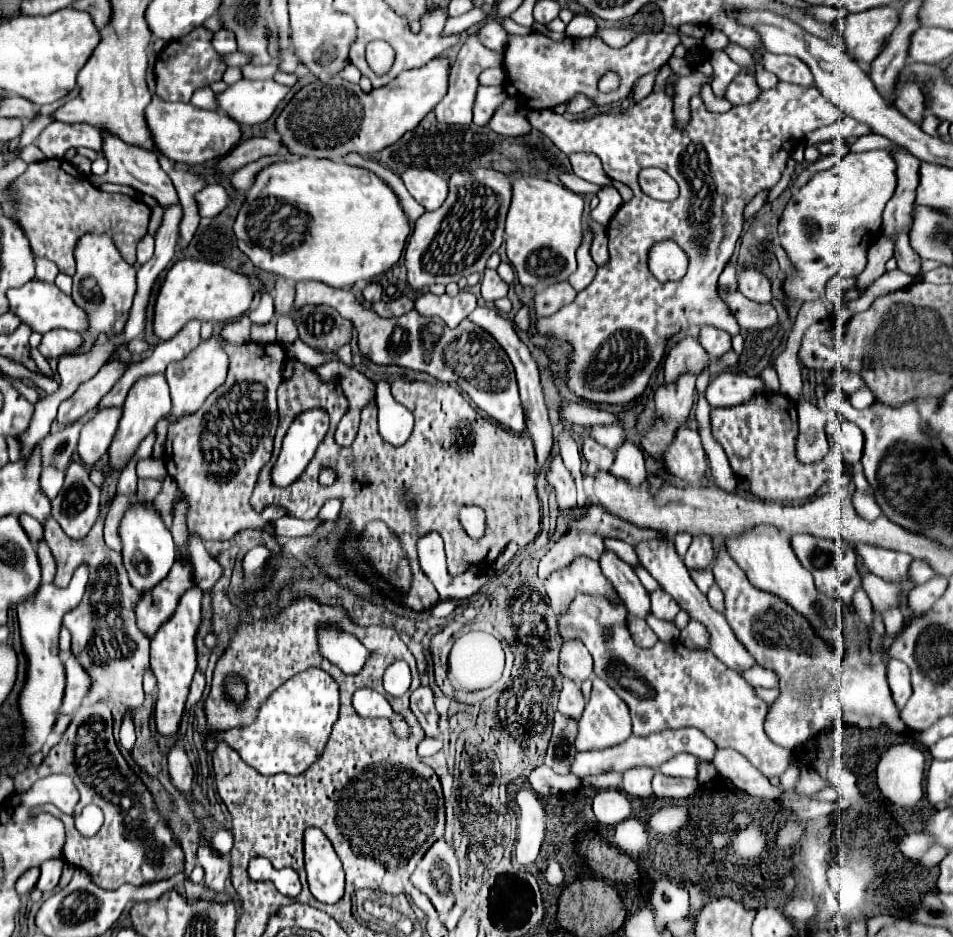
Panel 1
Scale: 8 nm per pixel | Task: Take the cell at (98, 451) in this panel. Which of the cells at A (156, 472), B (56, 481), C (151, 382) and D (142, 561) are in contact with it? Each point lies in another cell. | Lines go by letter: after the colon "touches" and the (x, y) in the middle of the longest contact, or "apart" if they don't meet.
A: apart
B: apart
C: touches (114, 434)
D: apart

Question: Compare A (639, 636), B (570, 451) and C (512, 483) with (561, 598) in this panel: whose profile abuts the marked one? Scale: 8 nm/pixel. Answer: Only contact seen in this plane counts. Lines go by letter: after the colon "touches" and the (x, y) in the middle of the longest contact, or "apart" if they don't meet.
A: apart
B: apart
C: apart

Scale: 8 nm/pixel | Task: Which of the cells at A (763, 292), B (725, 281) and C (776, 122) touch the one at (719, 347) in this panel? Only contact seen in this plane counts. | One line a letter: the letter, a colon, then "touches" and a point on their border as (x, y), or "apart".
A: apart
B: apart
C: touches (717, 328)

